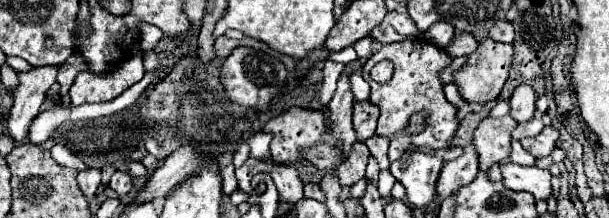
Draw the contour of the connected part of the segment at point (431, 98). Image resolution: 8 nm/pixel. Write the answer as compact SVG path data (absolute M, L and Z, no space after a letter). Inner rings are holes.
M406 39L400 43L392 43L392 45L384 45L380 51L376 51L362 67L362 77L368 81L370 85L370 103L376 105L380 109L380 117L378 117L378 129L376 135L388 135L390 141L390 151L388 151L388 159L390 163L396 161L408 147L420 147L420 145L432 145L434 149L446 149L458 129L458 117L456 117L456 107L450 105L444 97L442 91L442 81L440 81L440 71L450 65L452 57L428 43L426 39ZM382 59L390 59L394 63L394 77L390 83L380 85L376 81L372 81L370 77L370 69L382 61ZM416 111L428 111L430 119L428 119L428 127L418 133L418 135L404 135L404 127L408 125L408 119L412 113Z

